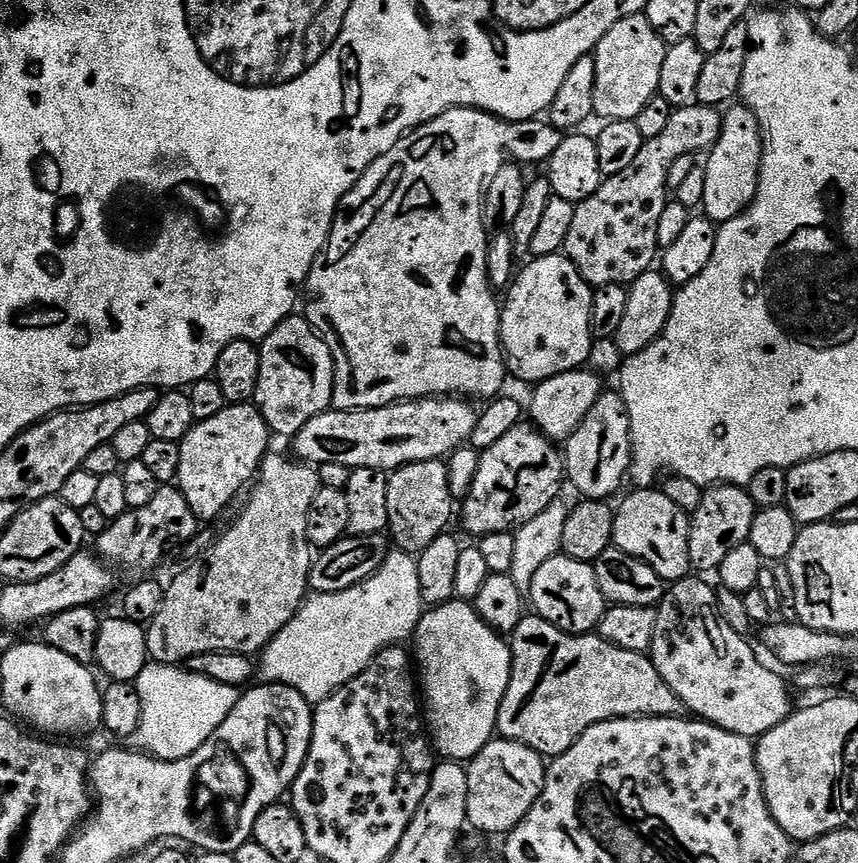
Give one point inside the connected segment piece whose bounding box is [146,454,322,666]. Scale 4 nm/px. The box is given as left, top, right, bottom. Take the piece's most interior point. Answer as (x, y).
(236, 597)

